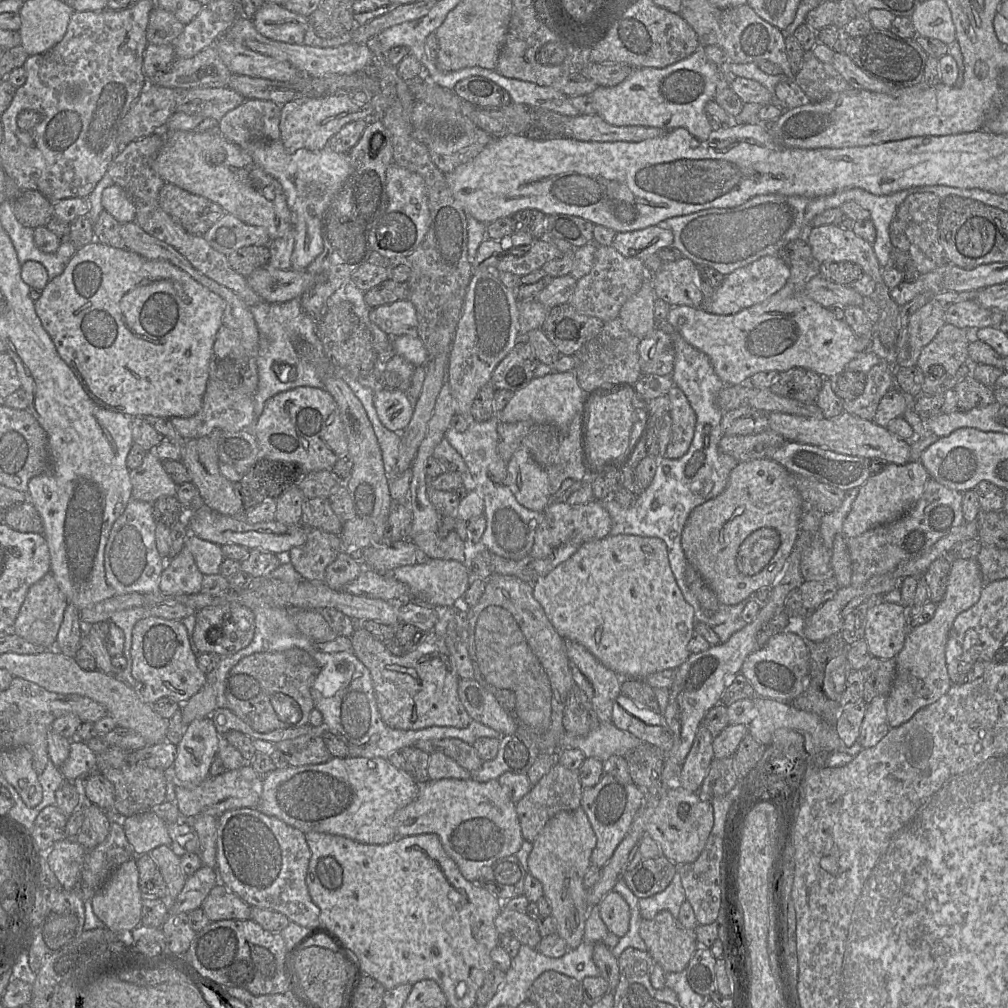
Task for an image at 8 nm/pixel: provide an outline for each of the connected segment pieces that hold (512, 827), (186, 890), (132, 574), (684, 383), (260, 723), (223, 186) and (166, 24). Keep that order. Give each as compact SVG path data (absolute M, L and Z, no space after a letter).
M440 779L421 785L419 795L394 816L398 837L436 834L464 878L476 883L480 873L498 859L515 855L524 842L516 804L498 780Z
M202 866L193 875L188 876L176 900L171 904L168 903L168 915L188 913L200 908L211 889L218 882L219 874L217 869Z
M133 498L123 514L113 524L105 547L104 564L107 583L115 589L117 595L133 592L143 594L160 592L160 579L166 569L166 561L168 559L164 559L160 555L156 546L155 529L157 523L153 513L153 504Z
M658 298L655 299L655 325L669 333L674 343L675 362L671 378L674 385L685 394L696 415L696 425L691 445L688 451L678 459L659 459L651 484L637 496L633 506L624 508L611 498L598 502L602 502L610 515L611 529L609 535L655 537L665 542L671 571L685 601L693 608L695 619L712 628L739 618L746 603L749 600L755 600L754 593L736 605L720 604L713 616L706 615L686 584L685 568L687 559L681 546L681 535L690 512L698 505L715 498L725 489L730 472L738 462L719 449L719 441L723 436L721 428L723 411L716 405L716 396L725 384L715 373L709 357L685 341L667 323L669 309L670 306L665 301Z
M299 648L247 656L227 674L225 696L229 709L260 733L306 726L315 708L311 689L319 673L315 659Z
M166 131L152 168L165 183L218 204L242 222L264 228L272 240L294 227L294 215L277 179L267 174L239 145L217 131Z
M156 6L150 13L146 30L148 44L167 45L178 39L185 25L172 13Z

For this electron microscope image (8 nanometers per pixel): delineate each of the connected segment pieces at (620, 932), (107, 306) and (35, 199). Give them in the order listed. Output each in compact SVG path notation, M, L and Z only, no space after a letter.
M611 891L598 906L600 917L608 930L619 938L626 935L630 925L630 908L624 898Z
M94 240L77 249L74 256L66 263L62 274L49 280L45 288L41 290L39 299L34 302L34 307L58 354L73 371L87 395L100 407L132 418L147 415L187 418L194 416L201 409L209 379L213 345L218 330L223 325L225 302L219 295L173 264L164 260L148 260L128 249L114 248Z
M23 190L11 201L15 217L25 227L46 226L53 217L53 203L37 190Z

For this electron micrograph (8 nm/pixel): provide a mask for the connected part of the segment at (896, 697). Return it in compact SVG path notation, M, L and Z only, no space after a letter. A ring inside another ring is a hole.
M975 559L953 560L943 599L937 604L933 618L910 628L902 650L895 657L896 674L886 696L887 719L890 727L907 722L918 710L936 702L952 686L948 675L945 648L955 618L975 605L984 588L980 566Z

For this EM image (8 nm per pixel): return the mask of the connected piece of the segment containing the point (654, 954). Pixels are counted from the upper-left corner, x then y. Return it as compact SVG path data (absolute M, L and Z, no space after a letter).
M660 911L653 919L641 919L639 934L654 962L665 973L681 972L698 947L694 931L685 929L668 911Z

